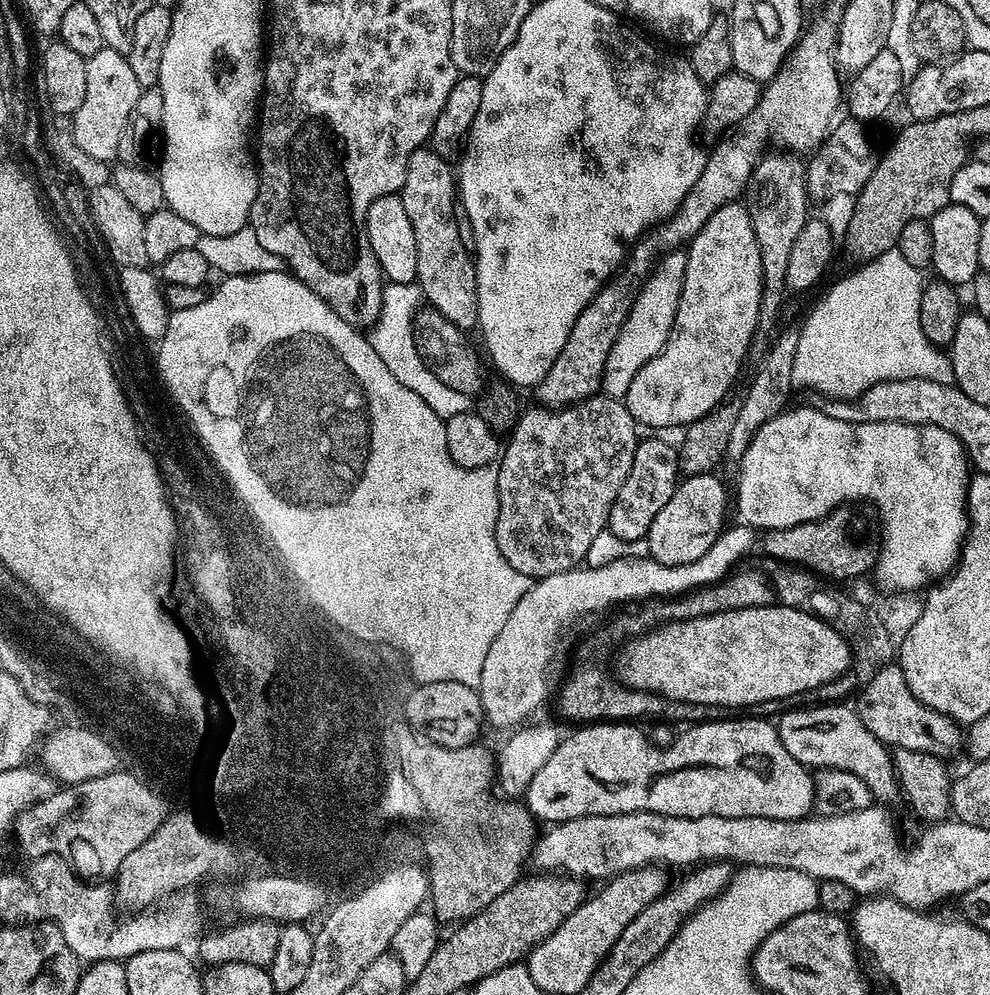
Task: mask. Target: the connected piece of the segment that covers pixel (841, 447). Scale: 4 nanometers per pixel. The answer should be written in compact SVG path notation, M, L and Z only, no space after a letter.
M791 407L773 420L765 422L758 431L752 435L750 446L746 454L738 462L740 477L736 480L736 496L734 492L734 512L736 510L739 523L748 525L757 530L771 530L773 528L789 528L798 526L802 522L821 520L829 512L841 506L851 505L852 500L869 500L880 511L878 527L882 533L880 538L880 556L876 560L874 580L881 589L895 592L916 592L933 582L949 575L956 567L960 558L960 549L964 546L964 538L968 535L968 481L970 479L970 461L964 455L964 447L960 439L946 430L933 424L903 424L902 422L862 422L851 424L842 422L838 418L830 418L819 407L795 408Z

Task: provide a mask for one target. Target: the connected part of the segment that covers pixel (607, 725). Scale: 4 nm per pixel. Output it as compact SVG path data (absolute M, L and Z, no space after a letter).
M733 718L693 723L669 748L655 748L628 722L592 722L580 726L573 736L565 735L550 754L550 762L530 778L523 789L522 804L537 821L559 822L579 816L609 816L627 812L657 812L663 816L702 818L770 818L800 820L816 803L813 773L797 762L782 746L777 725L768 718Z

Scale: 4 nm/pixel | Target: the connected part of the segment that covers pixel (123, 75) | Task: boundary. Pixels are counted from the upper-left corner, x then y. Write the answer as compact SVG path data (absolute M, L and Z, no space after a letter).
M113 48L98 50L98 54L86 59L86 98L82 106L71 116L71 132L74 142L93 158L112 162L119 157L118 142L122 142L126 126L130 122L130 110L141 94L138 78L130 70L127 55Z

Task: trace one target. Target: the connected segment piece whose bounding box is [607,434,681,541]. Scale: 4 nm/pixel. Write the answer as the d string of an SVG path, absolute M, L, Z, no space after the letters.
M652 434L649 440L641 439L637 443L634 450L634 466L630 466L630 474L626 474L626 482L622 482L622 490L618 490L618 498L614 498L614 502L610 506L610 514L608 515L607 531L613 532L620 540L640 540L643 541L647 537L650 530L650 522L654 522L654 514L658 514L658 510L662 510L662 506L666 506L666 502L670 502L670 494L674 494L680 471L680 457L677 449L672 448L664 440L659 440L659 435Z

